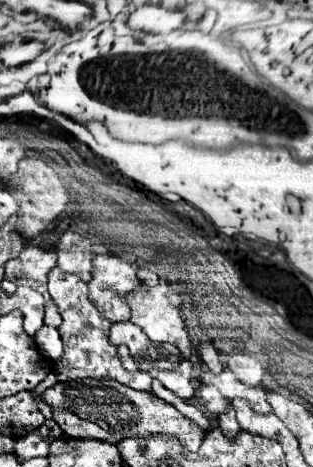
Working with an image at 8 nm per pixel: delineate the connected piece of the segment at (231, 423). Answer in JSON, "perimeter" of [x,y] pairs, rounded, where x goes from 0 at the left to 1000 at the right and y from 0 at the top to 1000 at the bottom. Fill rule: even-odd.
{"perimeter":[[[728,878],[728,882],[703,887],[703,891],[696,891],[696,904],[703,904],[703,916],[709,916],[709,925],[716,925],[722,938],[748,942],[748,938],[760,934],[767,908],[760,908],[760,899],[754,899],[754,882],[748,882],[748,878]]]}

